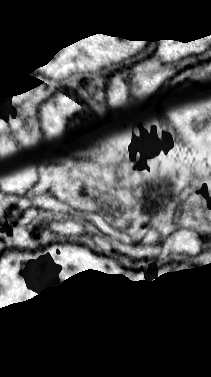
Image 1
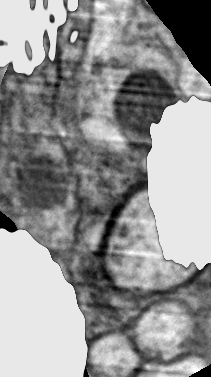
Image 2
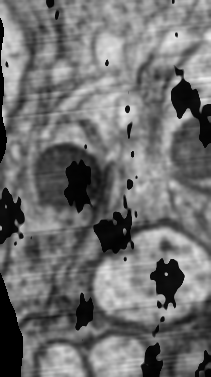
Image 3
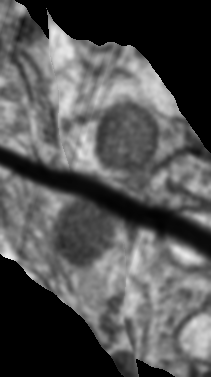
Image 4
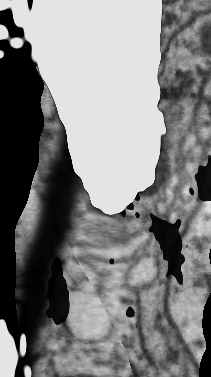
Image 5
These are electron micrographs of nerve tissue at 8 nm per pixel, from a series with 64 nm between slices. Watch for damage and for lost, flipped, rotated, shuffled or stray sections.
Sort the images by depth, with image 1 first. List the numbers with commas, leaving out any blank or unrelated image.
1, 2, 4, 5, 3

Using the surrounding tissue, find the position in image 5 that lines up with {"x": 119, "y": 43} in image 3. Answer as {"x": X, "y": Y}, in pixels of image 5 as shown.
{"x": 72, "y": 321}

